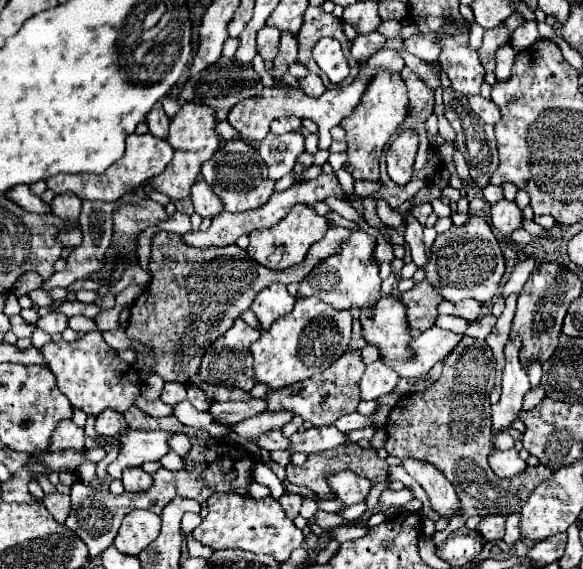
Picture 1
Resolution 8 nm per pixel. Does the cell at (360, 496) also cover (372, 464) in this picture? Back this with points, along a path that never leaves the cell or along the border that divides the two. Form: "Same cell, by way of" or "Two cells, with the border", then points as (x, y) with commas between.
Two cells, with the border (341, 471), (344, 469), (353, 469), (356, 473), (359, 473), (359, 476), (364, 476), (371, 480), (371, 482), (374, 485)

